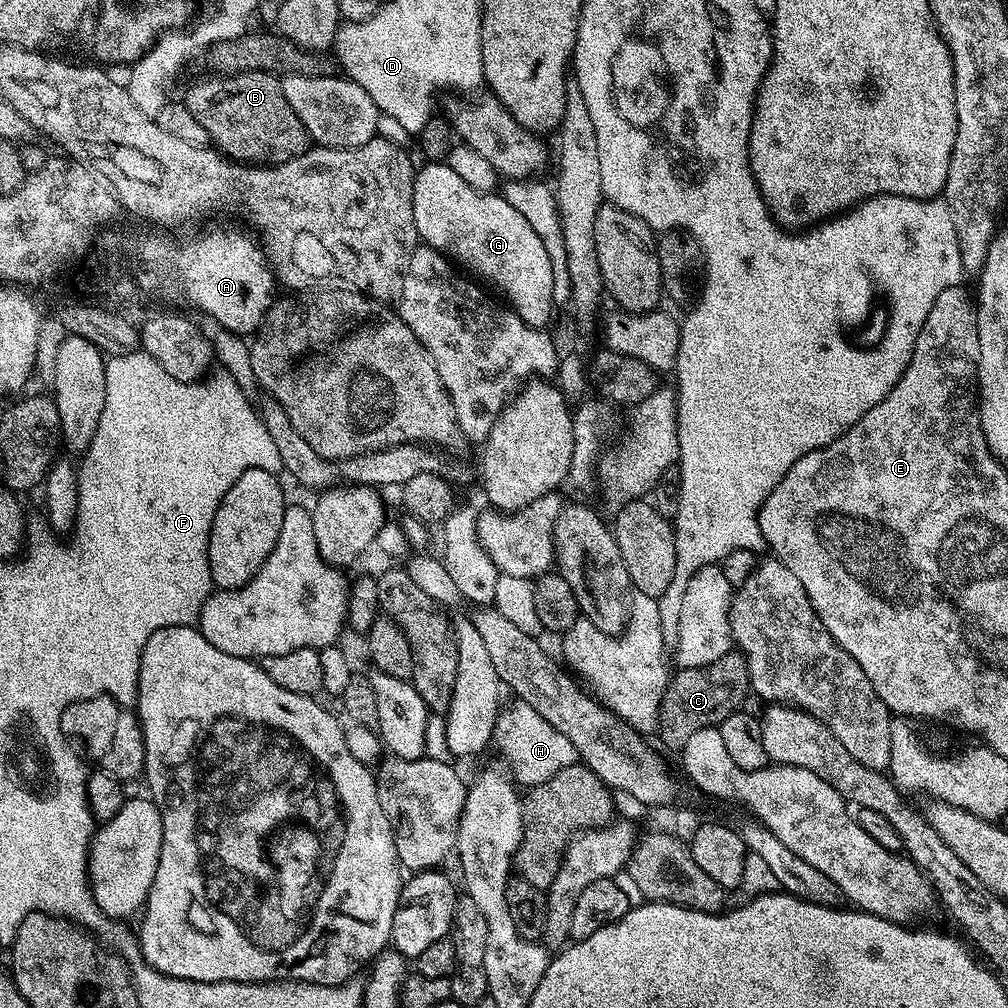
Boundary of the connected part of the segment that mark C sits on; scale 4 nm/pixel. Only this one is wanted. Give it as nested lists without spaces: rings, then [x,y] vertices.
[[[739,651],[726,653],[718,658],[718,662],[710,662],[710,666],[679,669],[669,679],[668,689],[662,698],[658,737],[660,736],[661,742],[668,748],[682,749],[690,739],[690,734],[703,728],[719,726],[731,712],[737,711],[743,705],[740,703],[747,696],[750,696],[748,667]]]

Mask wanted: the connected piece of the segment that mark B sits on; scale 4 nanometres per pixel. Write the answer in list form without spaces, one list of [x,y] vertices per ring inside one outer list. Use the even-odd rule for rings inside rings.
[[[236,72],[233,76],[208,74],[205,80],[196,80],[185,90],[182,103],[206,130],[209,141],[233,161],[249,166],[284,164],[295,156],[304,155],[310,147],[308,132],[294,110],[290,110],[290,102],[286,102],[282,94],[280,80],[271,72]]]

